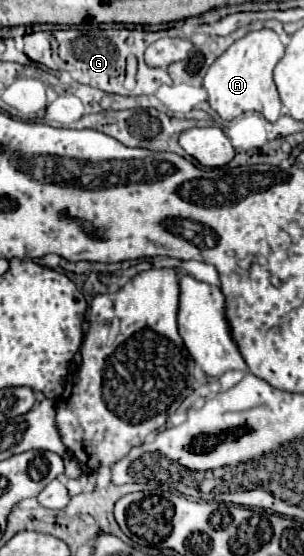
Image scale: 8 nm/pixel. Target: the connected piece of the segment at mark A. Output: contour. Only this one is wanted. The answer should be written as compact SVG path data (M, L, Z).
M272 30L250 32L244 38L236 40L206 72L204 88L208 92L210 108L222 120L234 120L244 112L260 112L266 120L276 122L282 114L282 104L272 80L272 70L282 60L286 46Z

